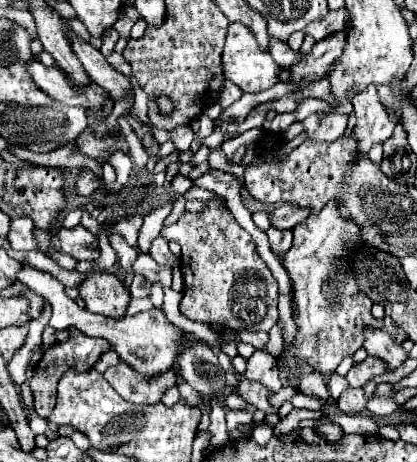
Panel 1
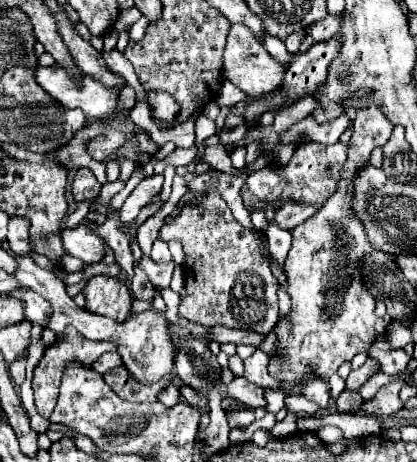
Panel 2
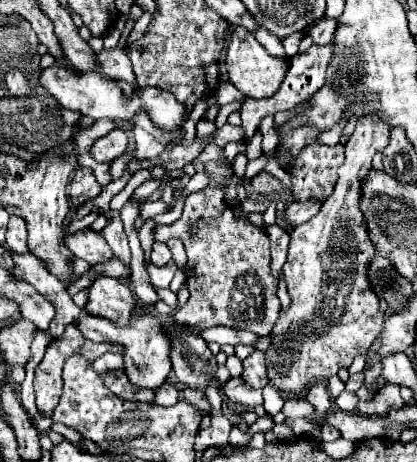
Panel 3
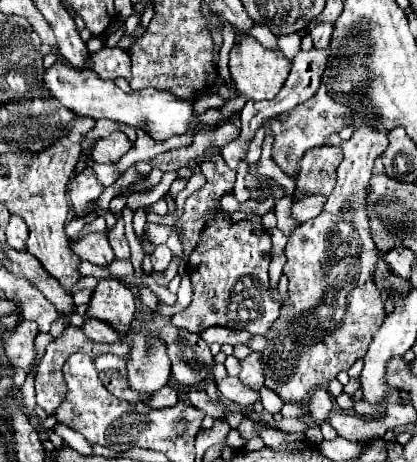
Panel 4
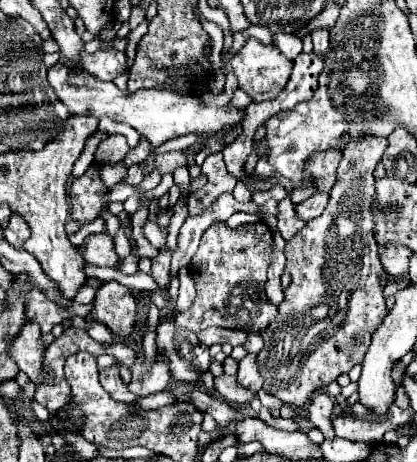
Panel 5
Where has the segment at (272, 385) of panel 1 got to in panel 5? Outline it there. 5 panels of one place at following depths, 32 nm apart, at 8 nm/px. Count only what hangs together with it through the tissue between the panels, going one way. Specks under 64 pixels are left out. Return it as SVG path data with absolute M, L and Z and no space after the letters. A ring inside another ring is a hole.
M248 354L244 356L238 364L240 364L240 370L238 370L238 382L254 392L258 392L262 388L262 382L260 380L260 370L256 368L256 356L258 354Z

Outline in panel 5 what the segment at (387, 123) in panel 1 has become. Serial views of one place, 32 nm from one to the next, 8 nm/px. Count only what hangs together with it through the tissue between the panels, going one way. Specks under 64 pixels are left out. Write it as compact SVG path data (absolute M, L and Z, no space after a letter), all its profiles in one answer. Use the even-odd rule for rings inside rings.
M360 134L342 148L342 162L338 166L338 180L330 192L330 200L322 216L306 222L286 244L284 254L288 258L286 272L290 272L292 282L286 288L284 302L278 306L280 316L262 334L264 348L258 352L258 366L264 378L264 390L278 396L284 404L304 408L312 392L320 386L328 386L342 372L348 372L354 364L364 360L370 346L372 332L380 326L388 314L382 286L378 274L382 270L378 258L378 246L372 234L372 214L370 204L374 198L374 166L382 158L388 140L372 134Z

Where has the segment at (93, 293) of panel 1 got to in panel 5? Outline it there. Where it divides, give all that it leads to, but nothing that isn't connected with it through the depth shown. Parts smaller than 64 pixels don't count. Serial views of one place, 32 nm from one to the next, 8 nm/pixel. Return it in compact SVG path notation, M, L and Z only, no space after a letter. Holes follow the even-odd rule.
M102 282L96 290L94 308L86 316L106 324L118 338L128 338L136 324L136 298L120 282Z

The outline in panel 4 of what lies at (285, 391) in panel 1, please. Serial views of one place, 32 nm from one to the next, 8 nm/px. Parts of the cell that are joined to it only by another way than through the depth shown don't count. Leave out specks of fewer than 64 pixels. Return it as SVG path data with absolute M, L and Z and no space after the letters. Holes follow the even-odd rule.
M262 388L262 390L260 390L260 398L262 398L264 410L270 412L270 414L280 412L280 408L282 408L282 404L284 404L284 400L280 400L280 396L276 396L274 392L270 392L270 388Z

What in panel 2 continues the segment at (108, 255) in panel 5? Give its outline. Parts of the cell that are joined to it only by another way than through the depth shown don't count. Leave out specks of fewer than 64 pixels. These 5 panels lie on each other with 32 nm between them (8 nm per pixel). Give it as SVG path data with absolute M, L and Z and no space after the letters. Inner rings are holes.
M76 226L76 228L64 228L64 232L60 232L62 238L62 246L68 254L94 264L100 262L104 256L104 242L100 236L96 236L90 228L86 226Z

